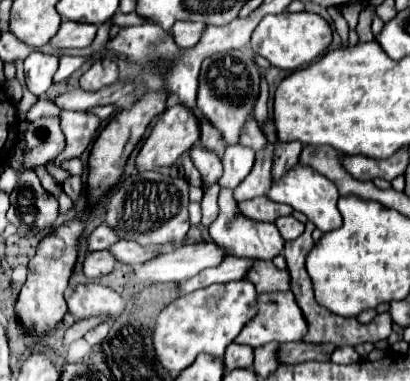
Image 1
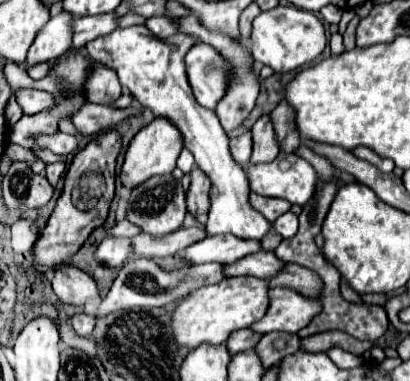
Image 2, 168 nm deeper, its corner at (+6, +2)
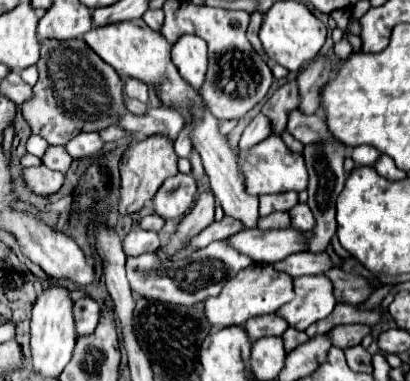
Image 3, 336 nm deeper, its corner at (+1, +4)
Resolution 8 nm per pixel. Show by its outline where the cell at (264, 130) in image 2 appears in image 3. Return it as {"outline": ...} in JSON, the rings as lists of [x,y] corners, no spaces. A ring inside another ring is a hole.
{"outline":[[[296,80],[286,82],[282,88],[278,88],[268,102],[262,106],[262,114],[270,120],[272,124],[272,134],[280,136],[282,130],[286,128],[286,120],[290,110],[298,106],[298,90],[296,90]]]}

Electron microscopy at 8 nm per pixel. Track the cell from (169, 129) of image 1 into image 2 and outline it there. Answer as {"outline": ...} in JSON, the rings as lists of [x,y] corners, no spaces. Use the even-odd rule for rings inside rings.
{"outline":[[[155,118],[149,126],[141,128],[135,134],[135,138],[129,142],[129,148],[125,152],[125,160],[121,166],[121,174],[119,174],[123,186],[133,190],[137,184],[143,184],[155,174],[171,174],[181,150],[183,150],[183,140],[177,134],[177,128],[173,128],[169,120],[165,122],[165,118]]]}

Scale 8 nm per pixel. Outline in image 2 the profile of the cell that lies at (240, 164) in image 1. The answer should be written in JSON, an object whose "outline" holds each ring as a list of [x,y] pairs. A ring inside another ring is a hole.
{"outline":[[[245,132],[237,138],[231,140],[231,154],[235,158],[237,164],[245,166],[251,158],[251,150],[253,150],[253,142],[251,142],[251,132]]]}

